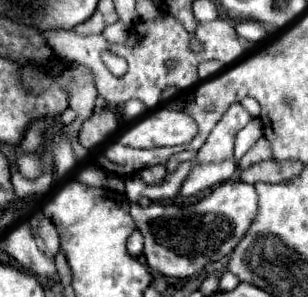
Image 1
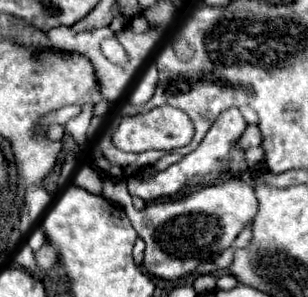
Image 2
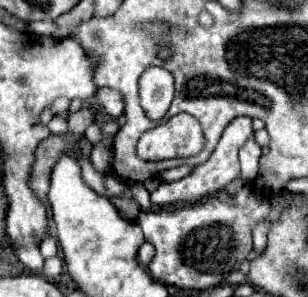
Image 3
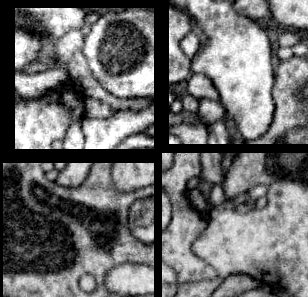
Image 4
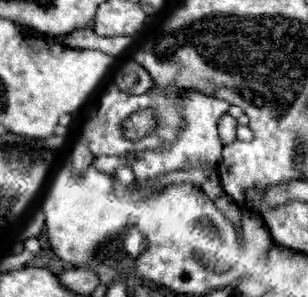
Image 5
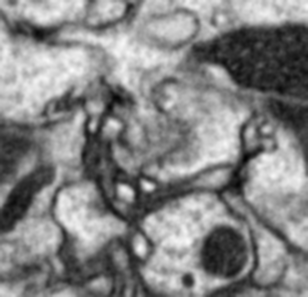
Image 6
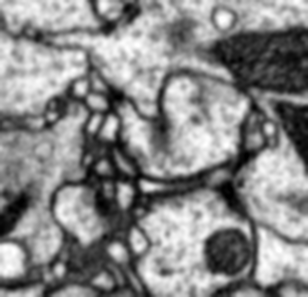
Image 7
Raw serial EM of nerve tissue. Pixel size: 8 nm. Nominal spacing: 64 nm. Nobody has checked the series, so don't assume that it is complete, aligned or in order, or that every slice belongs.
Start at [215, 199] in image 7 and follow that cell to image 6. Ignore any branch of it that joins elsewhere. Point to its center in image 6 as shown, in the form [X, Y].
[199, 247]

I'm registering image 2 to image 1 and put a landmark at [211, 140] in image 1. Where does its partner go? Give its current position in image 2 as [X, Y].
[206, 143]

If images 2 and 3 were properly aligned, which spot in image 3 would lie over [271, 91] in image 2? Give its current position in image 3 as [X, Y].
[285, 100]

